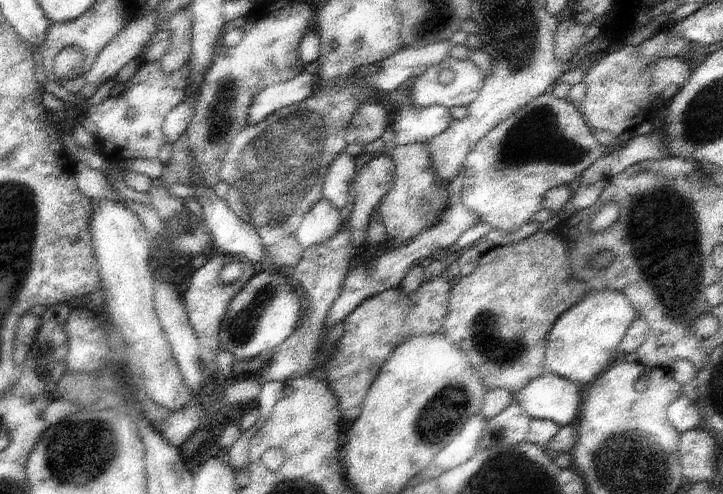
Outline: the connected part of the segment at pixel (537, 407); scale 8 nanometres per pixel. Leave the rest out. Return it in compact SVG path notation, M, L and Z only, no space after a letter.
M555 374L531 380L513 400L527 410L533 420L551 420L557 426L571 426L581 412L583 388L577 382Z

